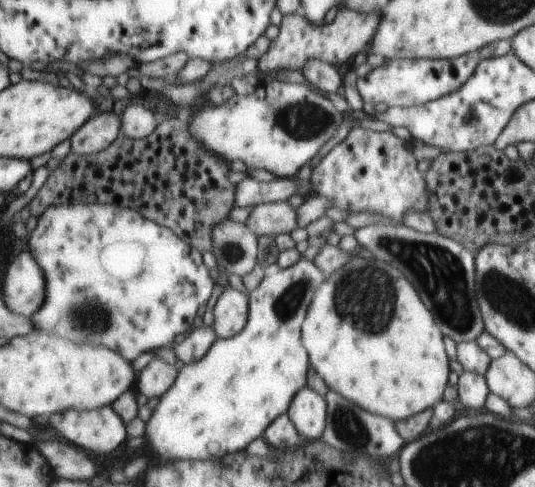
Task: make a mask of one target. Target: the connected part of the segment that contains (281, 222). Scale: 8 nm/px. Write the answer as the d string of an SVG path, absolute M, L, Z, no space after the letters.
M285 201L267 202L254 205L244 226L254 234L254 236L268 236L289 234L296 228L295 208Z

